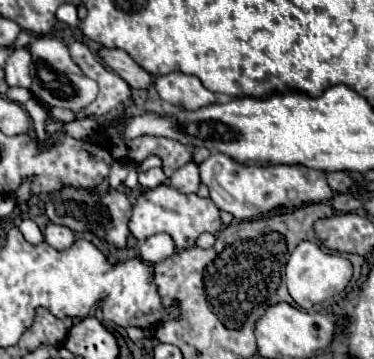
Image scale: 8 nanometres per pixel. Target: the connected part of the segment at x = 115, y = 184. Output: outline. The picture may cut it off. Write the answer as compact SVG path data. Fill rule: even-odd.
M114 163L112 165L112 173L110 173L110 187L112 189L120 189L122 181L126 179L130 171L130 163Z

